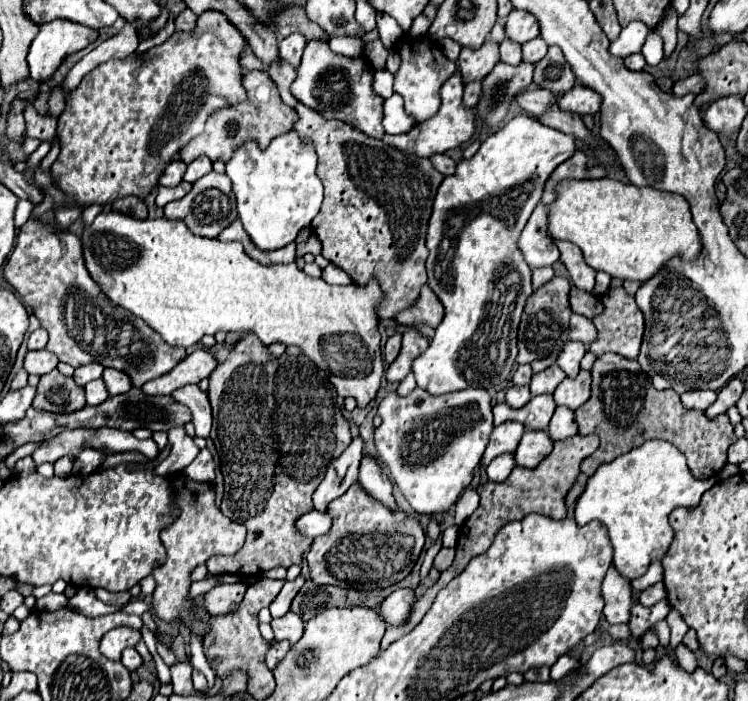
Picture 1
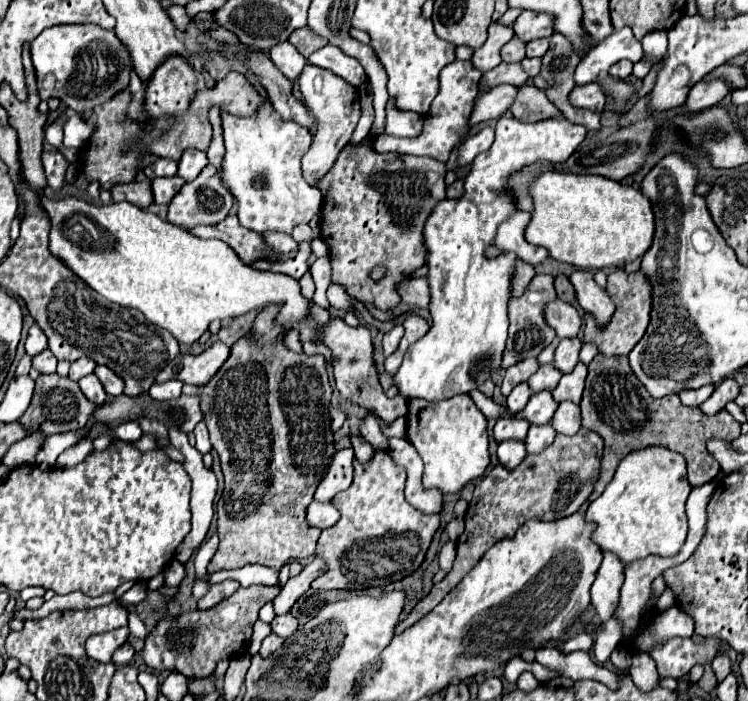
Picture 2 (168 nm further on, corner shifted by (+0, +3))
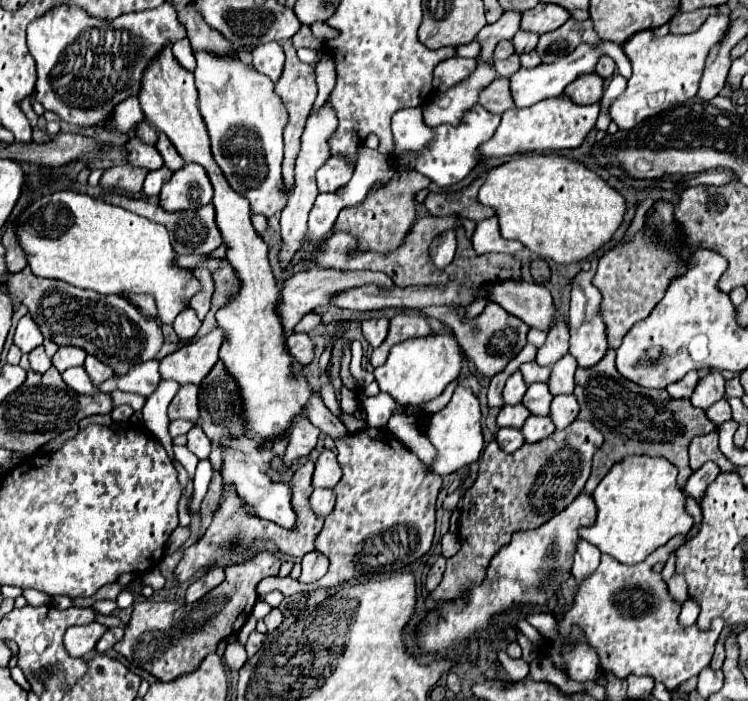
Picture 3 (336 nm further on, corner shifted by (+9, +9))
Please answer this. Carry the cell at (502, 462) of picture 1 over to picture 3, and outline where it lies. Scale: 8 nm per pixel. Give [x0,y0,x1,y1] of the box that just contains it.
[497,428,523,452]

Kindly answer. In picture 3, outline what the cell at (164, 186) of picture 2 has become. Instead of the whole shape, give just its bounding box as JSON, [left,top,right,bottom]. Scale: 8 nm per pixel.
[143,168,173,196]

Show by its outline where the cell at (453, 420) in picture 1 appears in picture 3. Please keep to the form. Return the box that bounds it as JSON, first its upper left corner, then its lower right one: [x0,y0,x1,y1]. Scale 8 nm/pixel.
[421,386,483,476]

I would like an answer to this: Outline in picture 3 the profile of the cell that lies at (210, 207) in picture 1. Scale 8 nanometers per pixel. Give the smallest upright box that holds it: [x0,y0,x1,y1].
[161,164,213,212]

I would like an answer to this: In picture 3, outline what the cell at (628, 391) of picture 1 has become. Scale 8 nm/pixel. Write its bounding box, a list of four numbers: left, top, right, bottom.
[573,350,717,494]

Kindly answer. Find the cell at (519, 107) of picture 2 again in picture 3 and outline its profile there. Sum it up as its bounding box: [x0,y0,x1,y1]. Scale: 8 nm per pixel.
[479,78,513,114]

